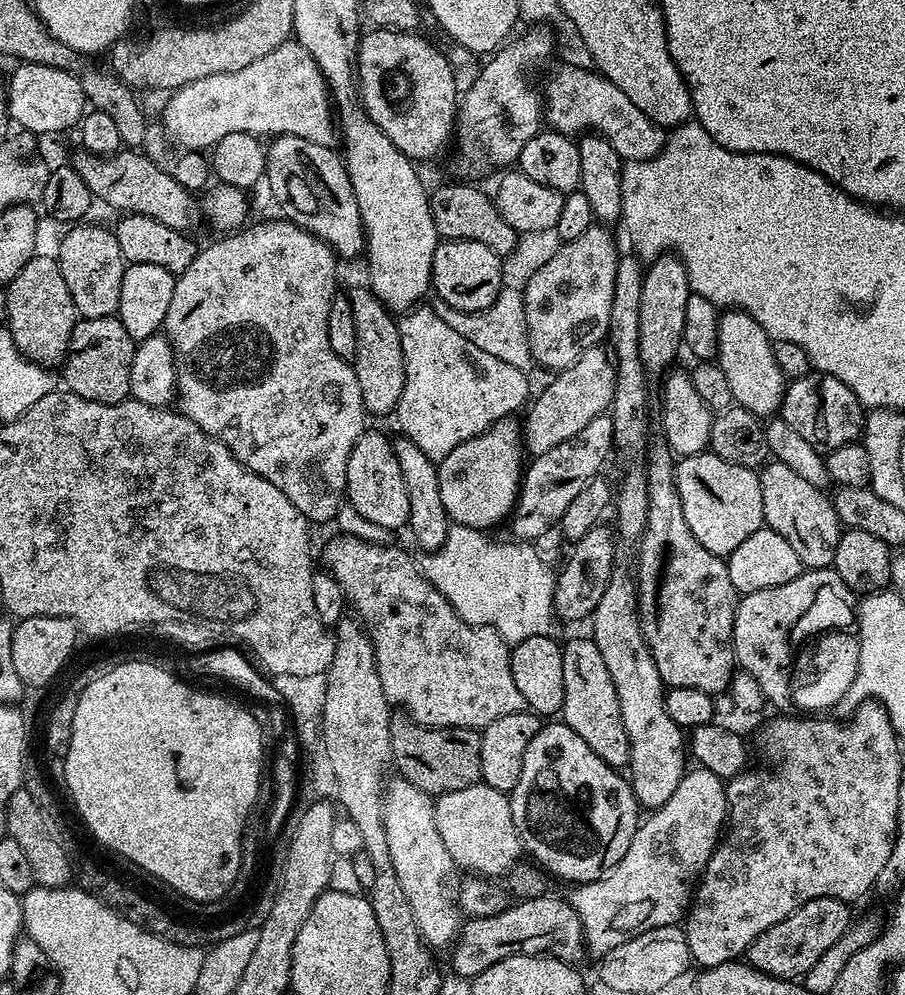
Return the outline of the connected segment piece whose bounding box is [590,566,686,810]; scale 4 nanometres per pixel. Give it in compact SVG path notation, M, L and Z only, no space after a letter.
M622 566L613 569L590 624L591 638L606 661L606 670L610 670L614 694L618 694L620 717L628 739L626 772L636 803L644 810L661 808L670 794L678 790L678 782L685 774L686 736L664 709L666 685L658 674L658 666L654 666L654 658L640 629L636 582L631 571L628 573Z

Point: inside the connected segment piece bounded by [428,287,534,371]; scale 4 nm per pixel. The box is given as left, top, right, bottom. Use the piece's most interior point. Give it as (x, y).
(500, 330)

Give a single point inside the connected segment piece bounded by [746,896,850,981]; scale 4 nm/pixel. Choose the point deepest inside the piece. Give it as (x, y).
(787, 951)

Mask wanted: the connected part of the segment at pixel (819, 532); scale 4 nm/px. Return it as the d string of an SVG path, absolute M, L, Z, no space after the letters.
M768 462L759 469L762 482L762 510L764 523L773 528L798 554L805 569L830 568L834 562L834 550L838 550L838 538L842 525L827 491L810 486L790 466Z

